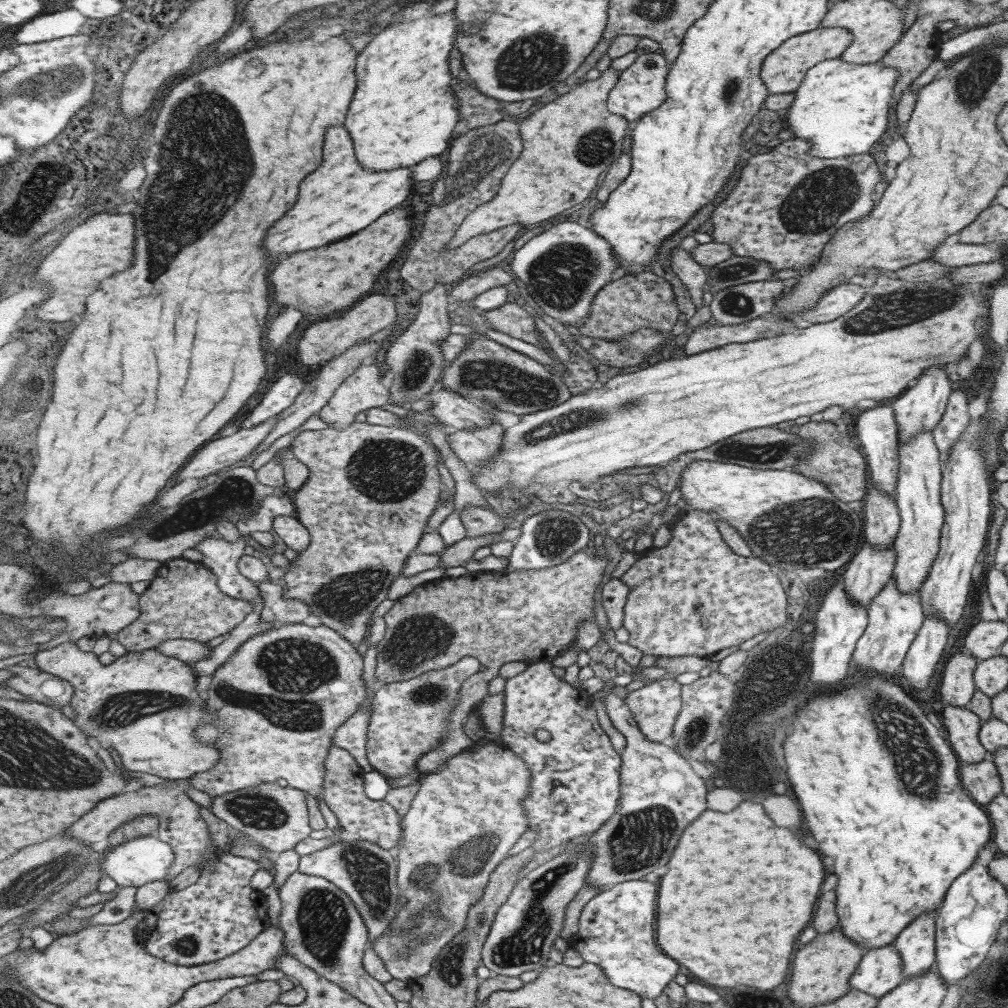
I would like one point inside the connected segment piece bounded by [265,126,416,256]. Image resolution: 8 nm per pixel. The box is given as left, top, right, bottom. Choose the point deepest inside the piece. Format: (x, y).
(340, 197)

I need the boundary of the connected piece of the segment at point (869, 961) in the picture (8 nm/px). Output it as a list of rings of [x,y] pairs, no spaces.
[[[889,945],[866,950],[847,984],[850,989],[860,990],[861,994],[879,1000],[901,982],[901,958]]]

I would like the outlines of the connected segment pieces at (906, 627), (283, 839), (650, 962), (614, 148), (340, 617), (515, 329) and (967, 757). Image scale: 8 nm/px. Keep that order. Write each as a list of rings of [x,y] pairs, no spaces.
[[[891,577],[885,588],[881,588],[881,592],[868,602],[868,621],[863,634],[856,640],[851,660],[851,670],[857,673],[865,671],[869,674],[885,674],[889,678],[897,676],[903,657],[922,625],[924,612],[918,592],[901,594],[893,580]]]
[[[262,782],[259,786],[248,786],[212,800],[212,811],[229,823],[235,830],[253,837],[273,854],[293,850],[299,842],[310,836],[307,794],[297,787],[279,786],[276,782]]]
[[[629,880],[602,888],[581,909],[577,932],[566,942],[583,959],[583,963],[601,967],[609,985],[630,990],[649,1002],[662,993],[663,987],[679,972],[679,966],[668,958],[654,940],[655,884],[645,880]]]
[[[609,65],[597,79],[573,86],[557,100],[523,119],[520,131],[524,152],[505,175],[497,196],[465,219],[448,245],[450,249],[464,245],[477,235],[493,233],[506,226],[541,224],[541,220],[567,211],[589,196],[599,174],[622,153],[622,140],[628,129],[623,117],[613,116],[606,108],[607,93],[617,82],[618,73]]]
[[[365,421],[354,422],[348,426],[348,429],[327,427],[320,430],[303,431],[294,438],[293,452],[294,456],[310,469],[309,482],[305,482],[305,485],[295,494],[293,500],[295,500],[294,503],[297,507],[297,519],[309,529],[311,542],[304,551],[300,552],[297,560],[288,559],[287,557],[275,558],[275,556],[271,560],[275,566],[281,566],[281,568],[287,570],[287,574],[285,574],[287,589],[284,590],[283,599],[301,600],[309,606],[309,612],[317,616],[323,625],[335,629],[339,634],[349,639],[349,642],[357,645],[365,638],[365,634],[367,634],[367,626],[369,626],[369,620],[371,620],[373,612],[379,608],[381,602],[387,600],[391,584],[402,574],[408,558],[417,550],[423,534],[427,533],[425,526],[427,526],[429,518],[433,516],[433,511],[437,508],[437,504],[439,504],[441,486],[444,486],[443,482],[441,482],[439,468],[437,468],[437,459],[441,458],[441,456],[437,454],[437,450],[435,450],[433,444],[429,443],[427,437],[424,437],[423,434],[401,427],[368,424]]]
[[[509,300],[502,307],[484,311],[483,315],[486,327],[540,348],[541,333],[533,326],[533,318],[528,318],[519,302]]]
[[[944,704],[943,726],[952,752],[962,763],[976,763],[988,758],[984,746],[978,741],[981,720],[966,707]]]

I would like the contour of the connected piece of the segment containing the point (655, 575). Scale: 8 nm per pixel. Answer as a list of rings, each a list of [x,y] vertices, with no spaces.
[[[689,509],[669,525],[670,537],[666,545],[655,548],[651,547],[645,552],[645,556],[639,557],[618,579],[621,584],[625,584],[627,592],[626,601],[623,607],[622,627],[629,632],[627,643],[640,650],[643,655],[650,654],[655,657],[666,656],[700,656],[703,658],[716,658],[723,653],[735,649],[741,642],[761,634],[769,632],[775,635],[775,630],[782,628],[787,622],[785,608],[787,608],[786,588],[784,581],[779,580],[776,575],[769,571],[769,564],[757,557],[741,557],[733,554],[733,551],[722,541],[717,530],[716,521],[711,520],[708,513]]]

